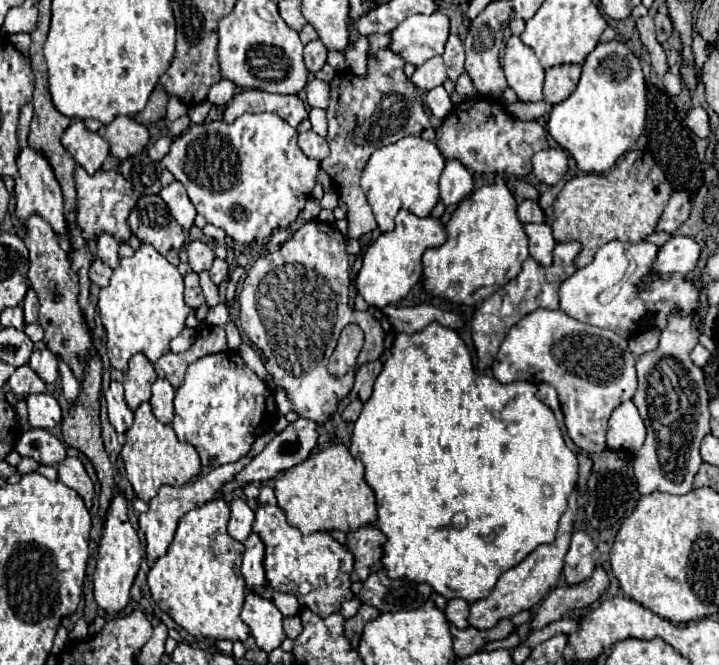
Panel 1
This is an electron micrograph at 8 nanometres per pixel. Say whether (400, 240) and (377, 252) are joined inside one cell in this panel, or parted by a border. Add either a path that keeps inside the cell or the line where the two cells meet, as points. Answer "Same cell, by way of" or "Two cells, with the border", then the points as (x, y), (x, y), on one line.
Same cell, by way of (377, 248)

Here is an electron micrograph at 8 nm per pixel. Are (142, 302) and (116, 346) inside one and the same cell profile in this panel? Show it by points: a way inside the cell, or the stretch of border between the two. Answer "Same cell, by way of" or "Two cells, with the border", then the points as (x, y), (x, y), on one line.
Same cell, by way of (120, 343)

